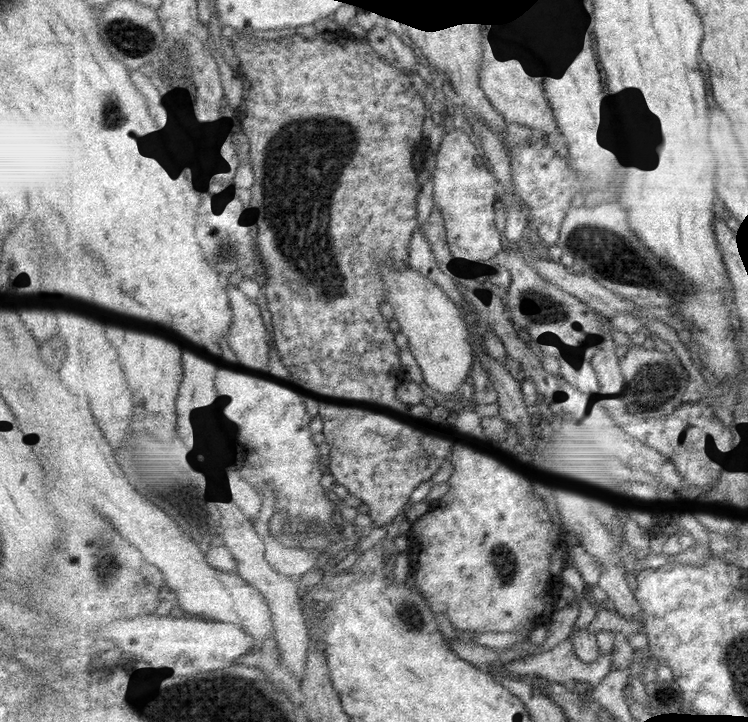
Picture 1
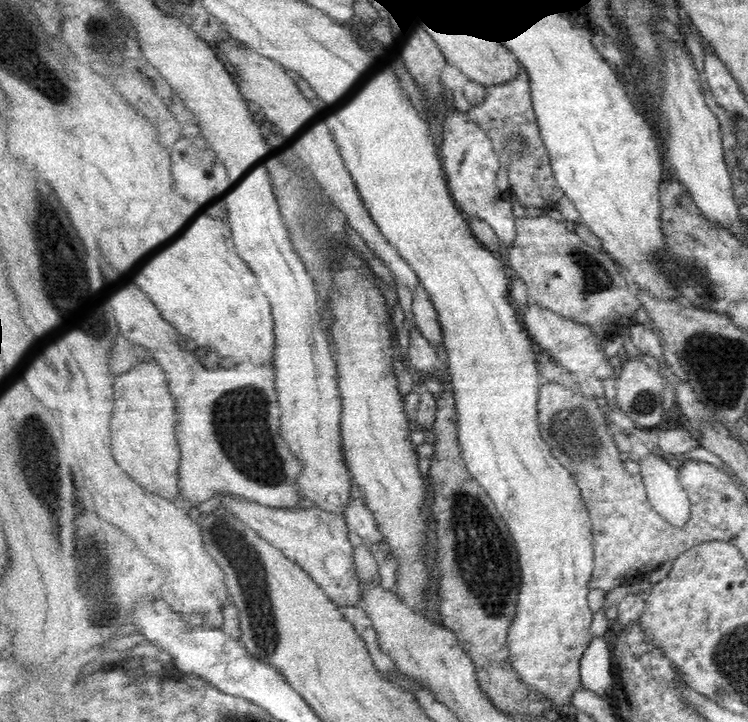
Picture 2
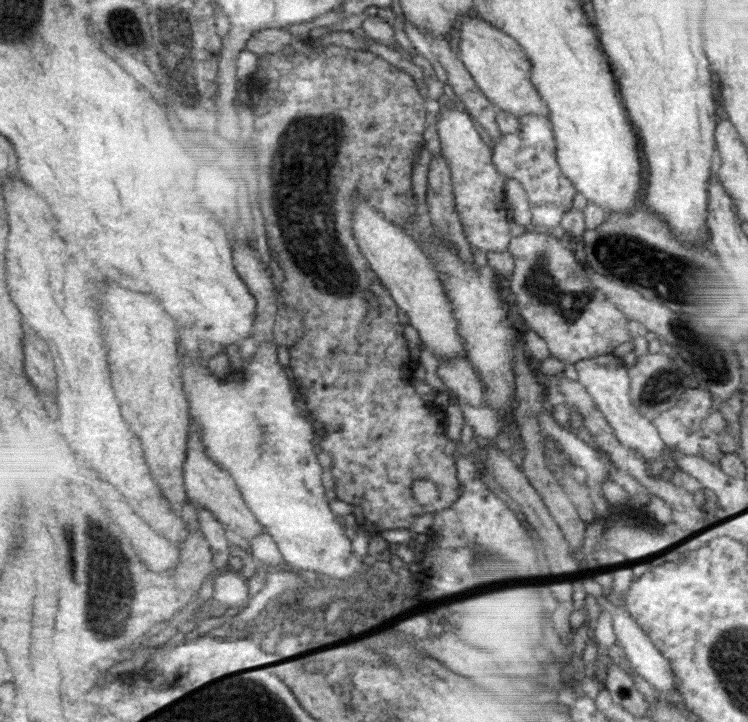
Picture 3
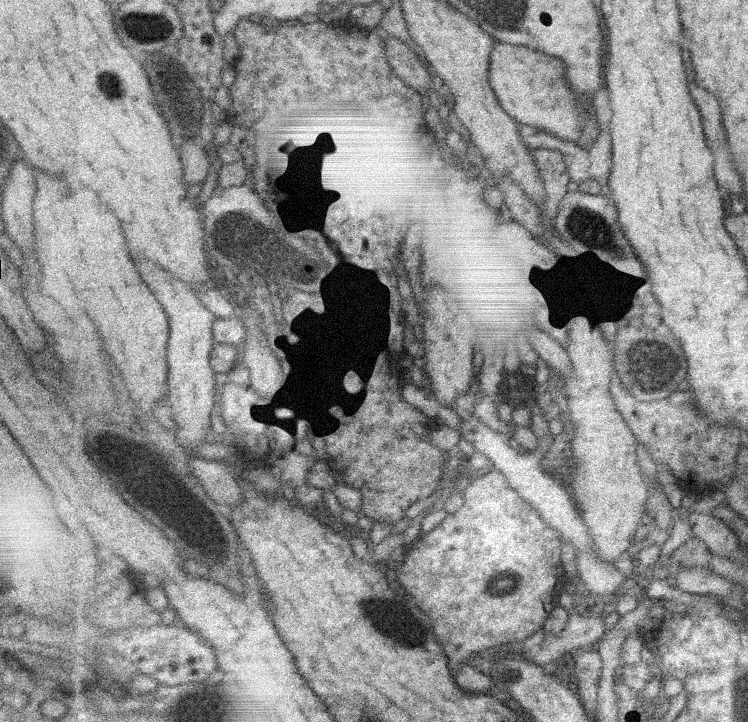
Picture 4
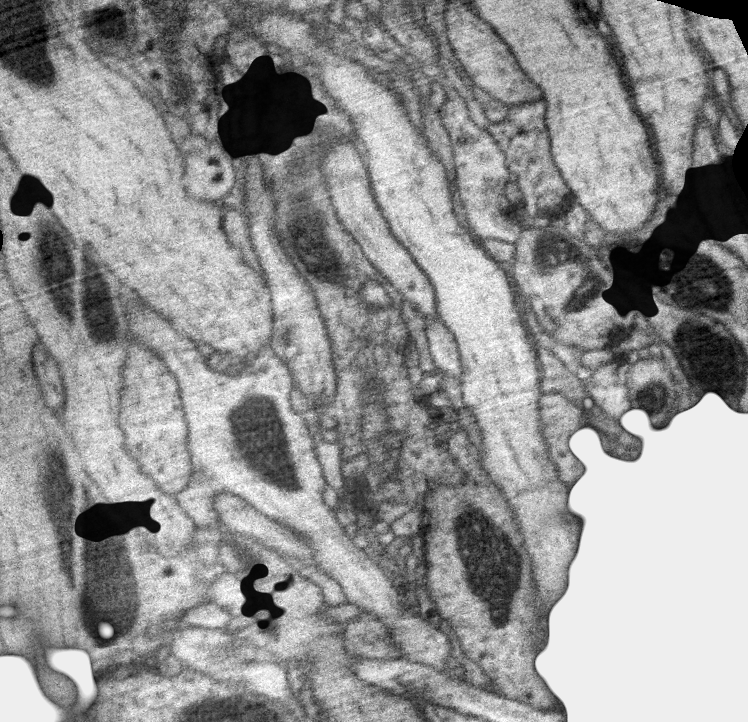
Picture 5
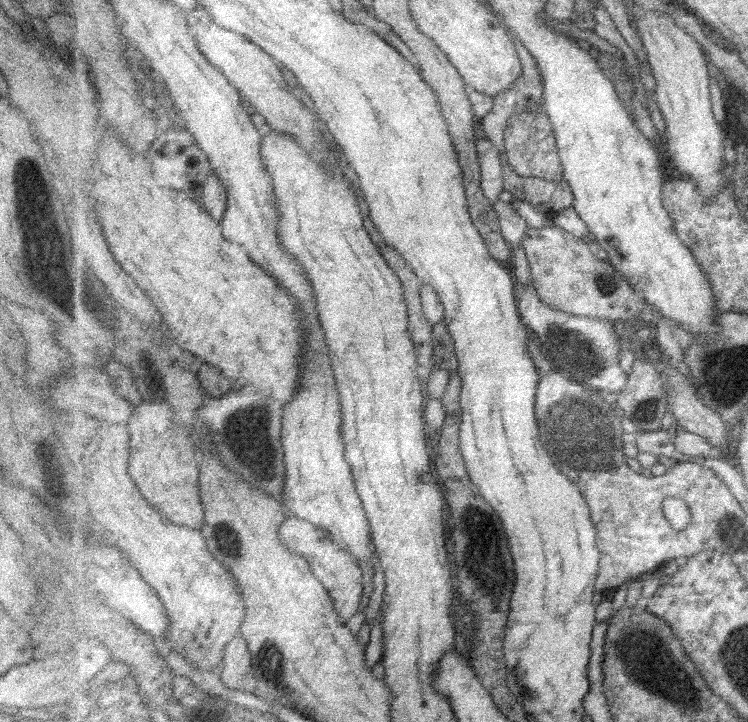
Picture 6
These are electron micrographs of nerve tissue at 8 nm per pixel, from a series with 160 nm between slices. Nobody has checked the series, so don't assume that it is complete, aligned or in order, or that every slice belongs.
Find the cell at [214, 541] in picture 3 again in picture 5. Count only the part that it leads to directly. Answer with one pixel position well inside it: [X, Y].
[245, 438]

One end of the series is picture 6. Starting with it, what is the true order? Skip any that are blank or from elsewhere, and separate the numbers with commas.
6, 2, 5, 3, 1, 4

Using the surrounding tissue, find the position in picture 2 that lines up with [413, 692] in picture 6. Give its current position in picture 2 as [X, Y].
[409, 689]

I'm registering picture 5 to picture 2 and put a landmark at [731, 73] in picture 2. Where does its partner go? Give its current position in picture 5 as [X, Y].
[736, 78]

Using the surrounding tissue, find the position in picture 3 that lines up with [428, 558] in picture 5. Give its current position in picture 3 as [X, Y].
[435, 575]

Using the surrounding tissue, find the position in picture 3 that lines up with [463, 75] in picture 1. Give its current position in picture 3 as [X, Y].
[465, 72]

